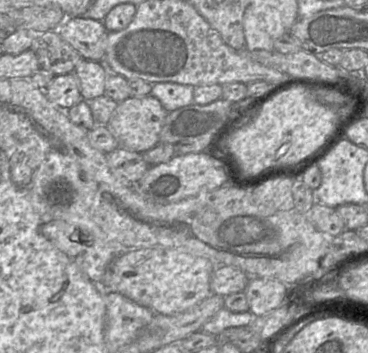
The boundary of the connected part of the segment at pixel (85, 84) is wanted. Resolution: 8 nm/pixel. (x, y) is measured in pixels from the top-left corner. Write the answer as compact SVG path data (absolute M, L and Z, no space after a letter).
M82 59L73 72L79 81L81 100L88 101L104 95L109 70L103 63Z

